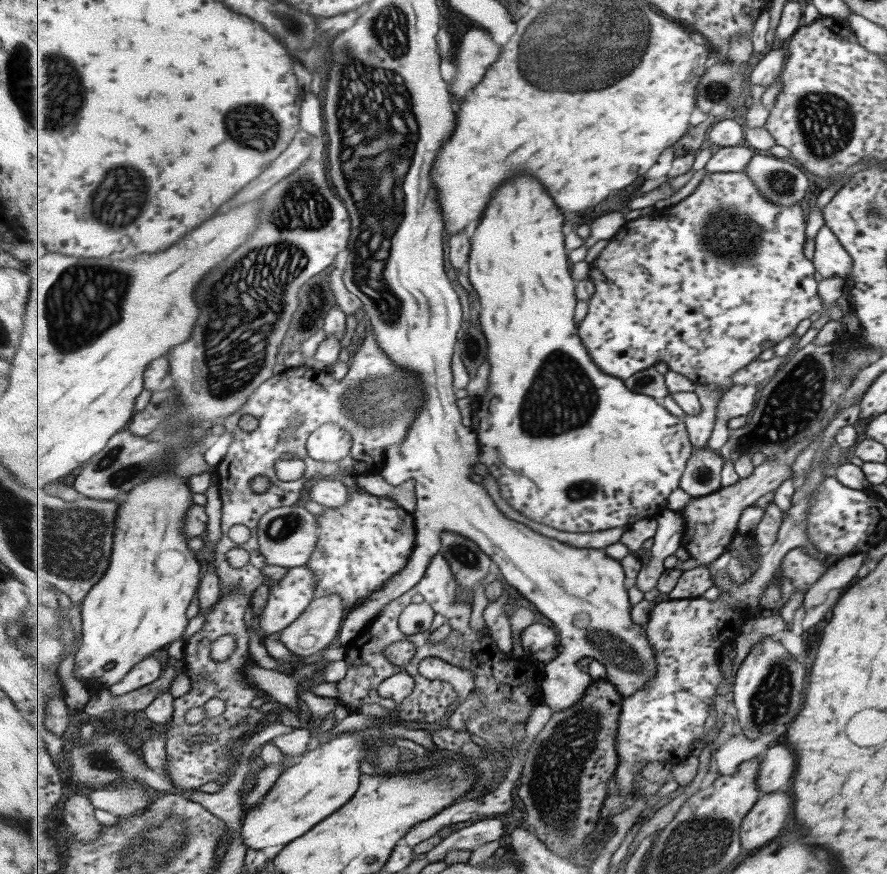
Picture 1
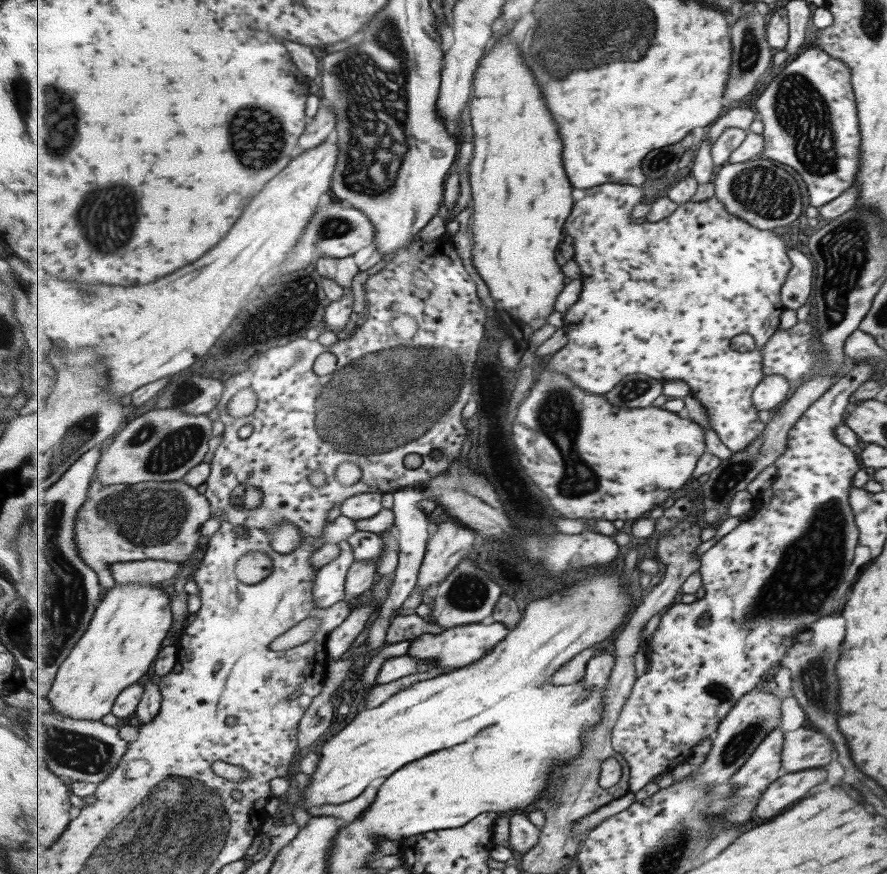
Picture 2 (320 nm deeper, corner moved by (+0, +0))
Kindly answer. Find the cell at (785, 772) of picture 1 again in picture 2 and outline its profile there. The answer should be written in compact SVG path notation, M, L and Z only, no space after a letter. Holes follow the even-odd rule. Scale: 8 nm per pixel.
M799 727L785 735L782 758L784 774L825 766L831 762L831 742L823 734Z

